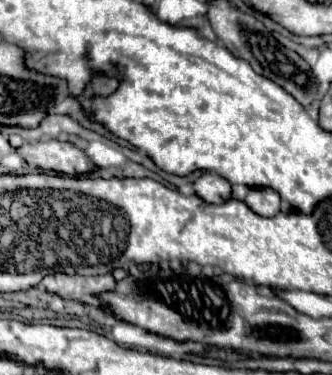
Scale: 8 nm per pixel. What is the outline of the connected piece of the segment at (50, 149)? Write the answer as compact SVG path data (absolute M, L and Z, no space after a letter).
M53 138L27 142L21 148L17 148L17 152L29 164L35 164L43 170L55 170L67 176L85 176L95 168L91 158L81 148L77 148L71 142L61 144Z

